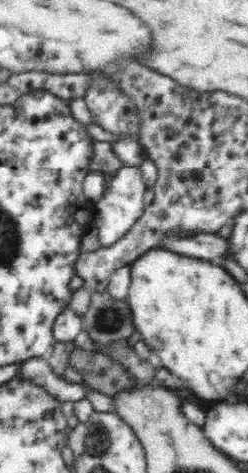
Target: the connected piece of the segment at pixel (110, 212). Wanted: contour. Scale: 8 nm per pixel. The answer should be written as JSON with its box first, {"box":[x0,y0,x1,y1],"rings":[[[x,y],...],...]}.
{"box":[88,167,147,246],"rings":[[[122,167],[106,182],[103,196],[96,201],[96,214],[88,221],[98,228],[98,239],[102,246],[119,240],[144,213],[143,193],[147,186],[139,167]]]}

